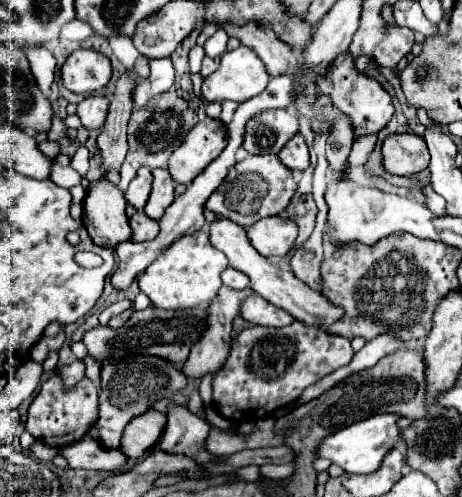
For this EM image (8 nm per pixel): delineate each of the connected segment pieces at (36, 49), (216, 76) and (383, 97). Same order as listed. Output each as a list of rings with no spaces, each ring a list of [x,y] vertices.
[[[43,44],[27,46],[25,54],[31,64],[31,72],[37,80],[37,86],[43,90],[43,94],[51,94],[51,84],[53,84],[53,74],[55,74],[53,54]]]
[[[239,46],[221,58],[217,72],[203,80],[201,92],[209,102],[245,102],[263,92],[267,82],[269,74],[263,60],[251,48]]]
[[[339,54],[325,70],[323,76],[323,94],[343,112],[349,116],[349,120],[353,122],[355,134],[357,136],[365,136],[365,134],[375,134],[379,132],[383,126],[387,126],[387,122],[393,116],[393,102],[391,96],[385,92],[385,88],[373,80],[371,76],[367,76],[365,72],[359,72],[355,66],[355,60],[351,54]]]

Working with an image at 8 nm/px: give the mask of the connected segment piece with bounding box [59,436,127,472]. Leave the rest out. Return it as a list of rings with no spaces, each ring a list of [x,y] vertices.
[[[85,436],[85,440],[79,440],[77,444],[69,444],[69,448],[61,448],[59,452],[67,458],[69,468],[121,472],[127,462],[127,456],[123,452],[103,450],[91,436]]]

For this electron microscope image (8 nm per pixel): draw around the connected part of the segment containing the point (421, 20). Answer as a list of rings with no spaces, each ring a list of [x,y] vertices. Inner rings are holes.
[[[397,4],[397,6],[393,6],[393,18],[395,18],[397,26],[407,26],[413,32],[421,32],[423,36],[435,36],[439,32],[439,26],[429,22],[423,16],[419,4],[401,4],[401,6]]]

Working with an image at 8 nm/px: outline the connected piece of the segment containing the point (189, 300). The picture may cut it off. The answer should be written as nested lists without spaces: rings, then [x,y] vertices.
[[[199,230],[191,236],[177,240],[139,276],[139,288],[145,292],[157,308],[197,308],[207,306],[221,288],[221,272],[227,268],[223,252],[215,250],[209,242],[207,230]]]

